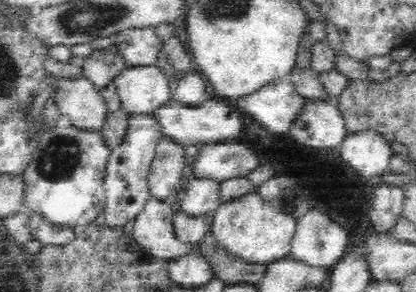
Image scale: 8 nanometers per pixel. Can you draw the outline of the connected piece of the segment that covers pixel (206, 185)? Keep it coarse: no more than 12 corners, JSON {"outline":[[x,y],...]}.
{"outline":[[193,181],[176,207],[203,217],[217,197],[217,182]]}

